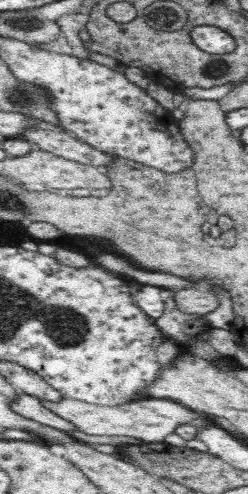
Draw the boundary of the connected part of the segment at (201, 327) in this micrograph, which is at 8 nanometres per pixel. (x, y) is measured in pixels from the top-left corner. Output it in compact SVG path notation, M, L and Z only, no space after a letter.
M172 297L165 300L164 312L155 318L155 325L168 336L171 341L183 347L185 342L192 337L210 328L210 323L200 318L198 314L186 314L176 305Z

